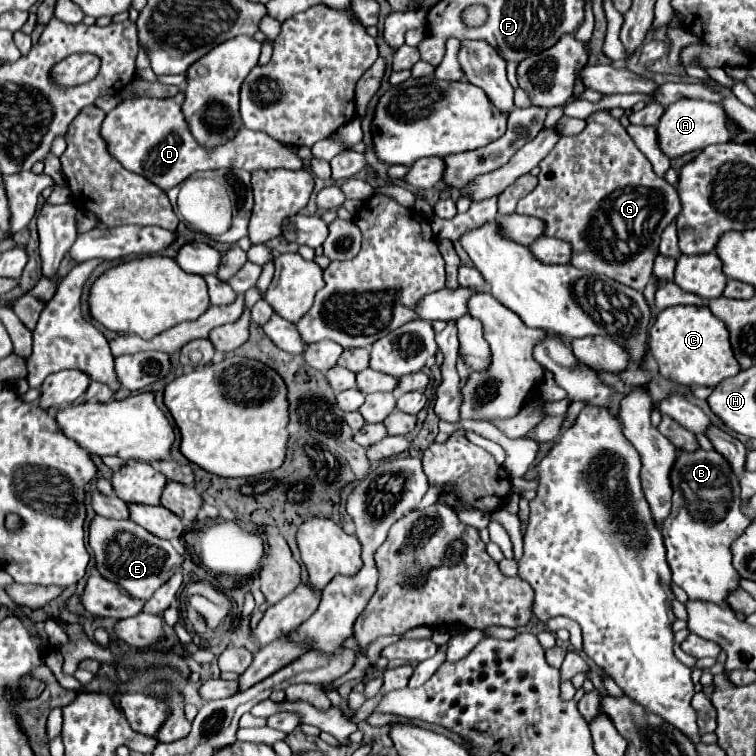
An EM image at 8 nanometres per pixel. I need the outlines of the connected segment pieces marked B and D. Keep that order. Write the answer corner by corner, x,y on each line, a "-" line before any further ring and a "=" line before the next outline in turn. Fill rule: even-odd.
698,447
688,453
678,449
670,471
672,513
662,525
662,537
672,571
672,581
686,591
690,599
708,599
724,603
724,595
738,587
740,575
732,567
730,545
748,527
740,511
740,483
730,463
718,451
=
180,91
174,97
166,99
154,99
154,97
138,97
128,99
116,105
112,111
106,113
100,129
100,137
108,145
108,153
128,171
138,173
158,185
162,191
172,189
174,185
182,183
190,175
198,171
208,169
244,169
244,171
258,171
258,169
302,169
302,161
296,153
282,147
276,139
270,135
264,135
264,131
252,131
246,127
240,127
240,133
234,139
228,139
226,143
206,149
202,147
190,133
188,123
182,113
184,93

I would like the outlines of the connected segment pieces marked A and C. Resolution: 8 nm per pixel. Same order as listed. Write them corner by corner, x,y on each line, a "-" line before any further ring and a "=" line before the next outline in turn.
678,99
678,101
674,101
666,109
664,117
658,123
660,147
670,159
680,157
680,155
690,153
690,151
704,149
706,145
712,145
712,143
728,143
738,133
740,131
730,129
730,121
728,121
726,111
718,103
704,101
704,99
=
678,305
660,311
650,329
650,349
658,363
660,375
678,385
716,387
720,381
740,373
740,365
730,347
728,329
708,307

